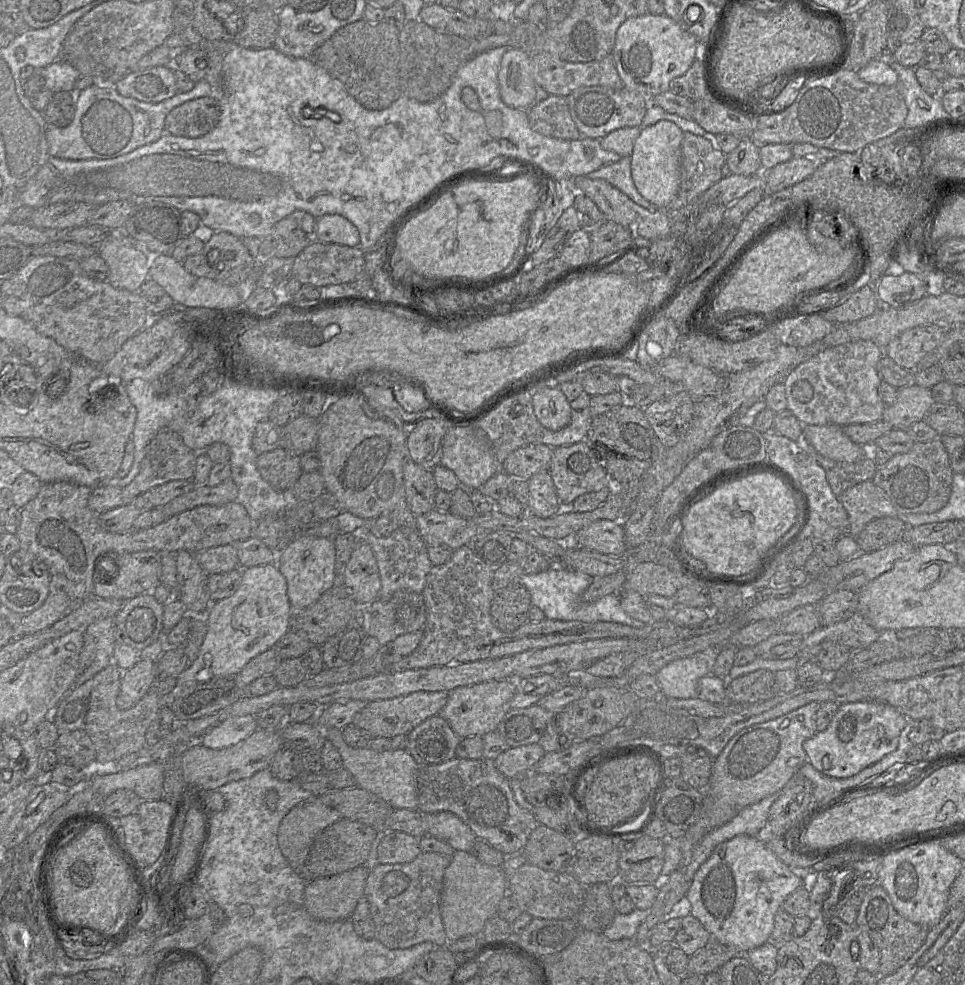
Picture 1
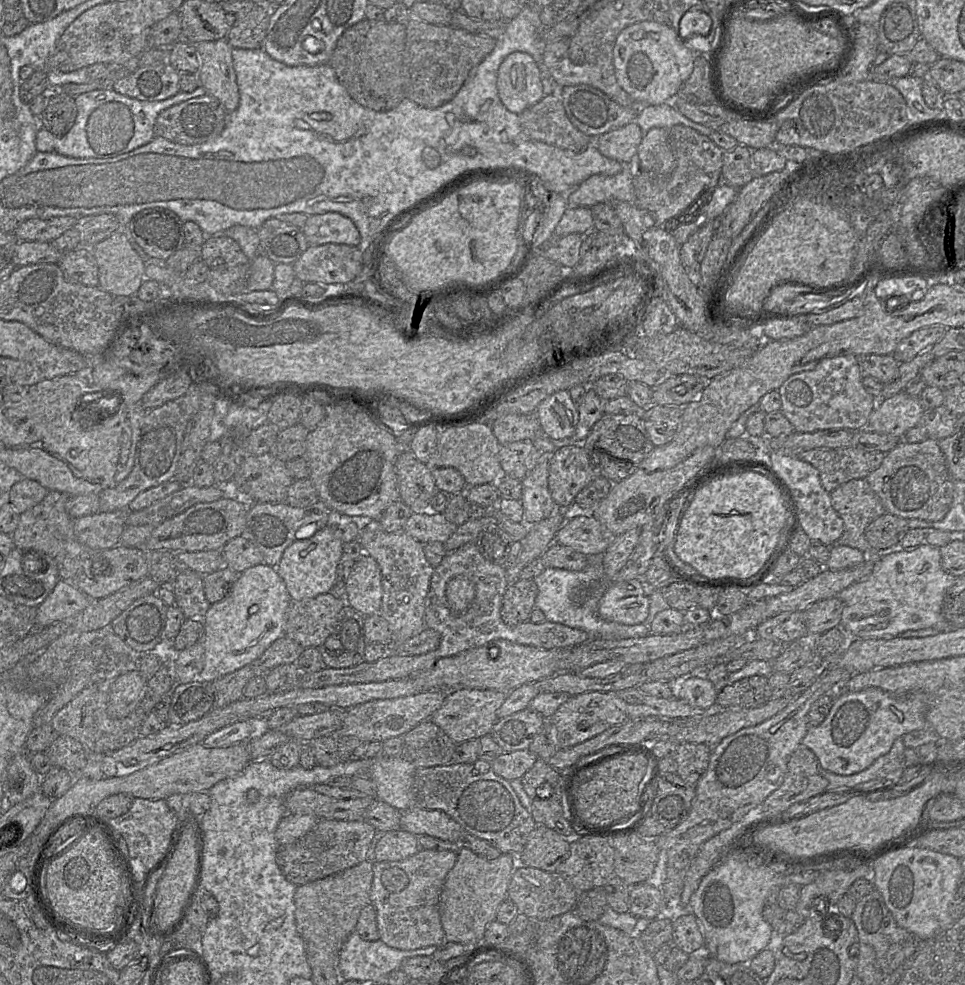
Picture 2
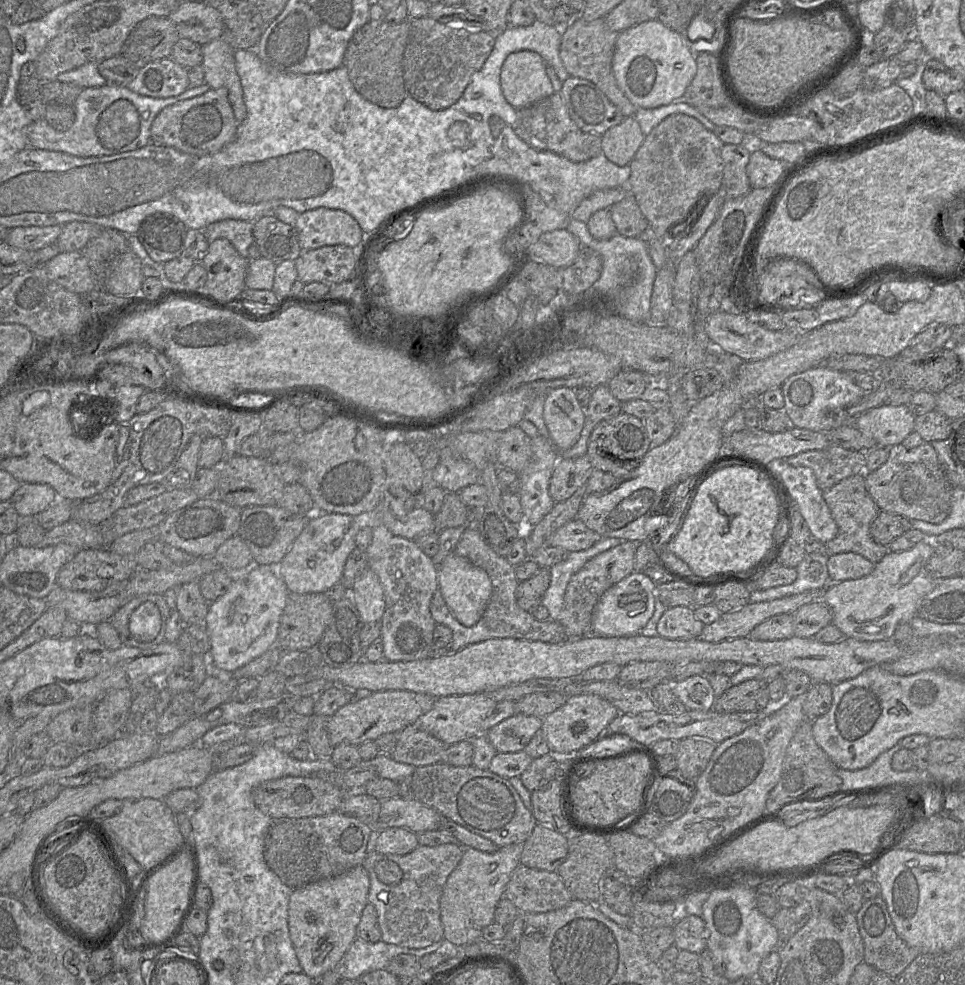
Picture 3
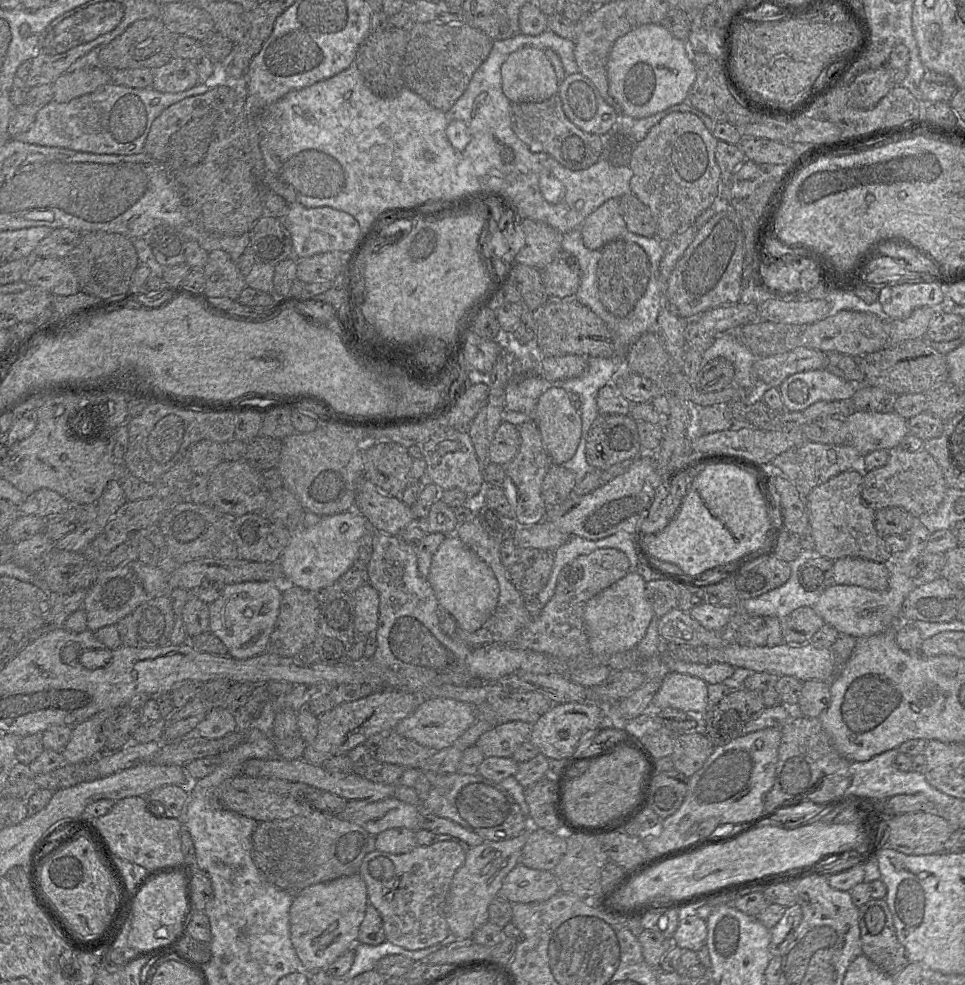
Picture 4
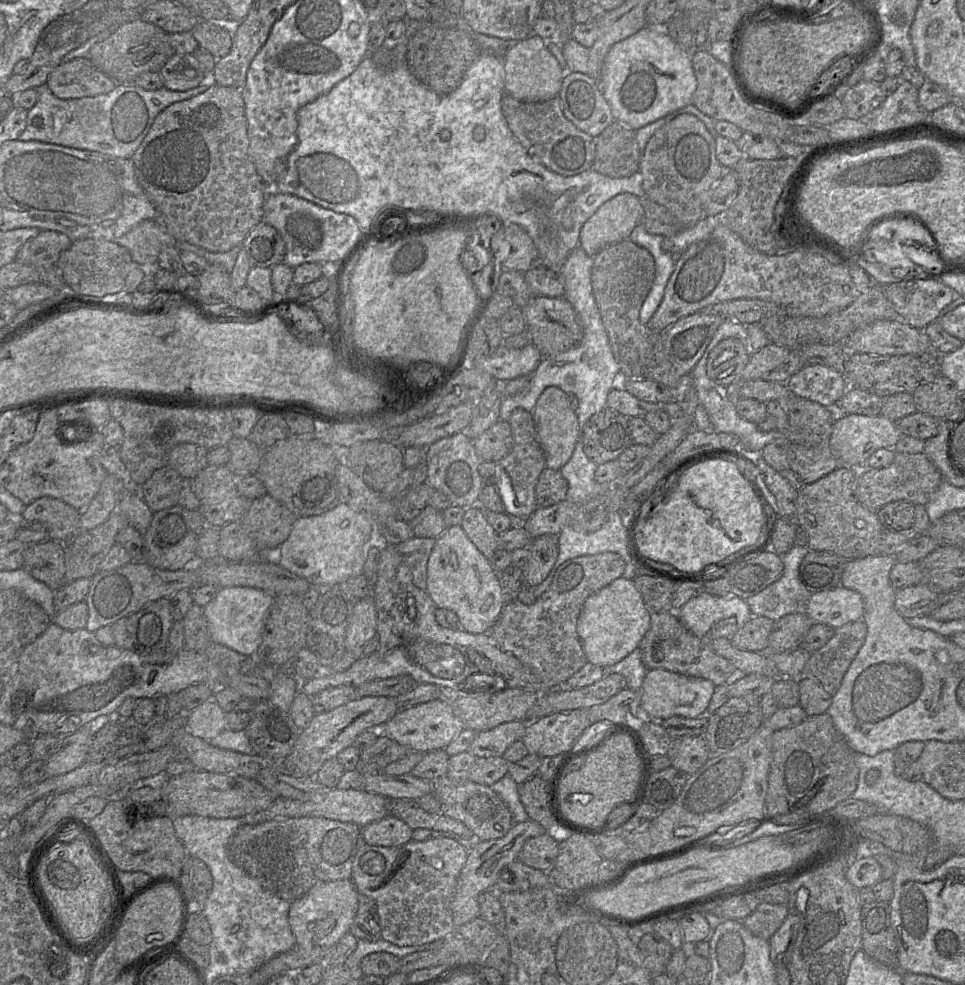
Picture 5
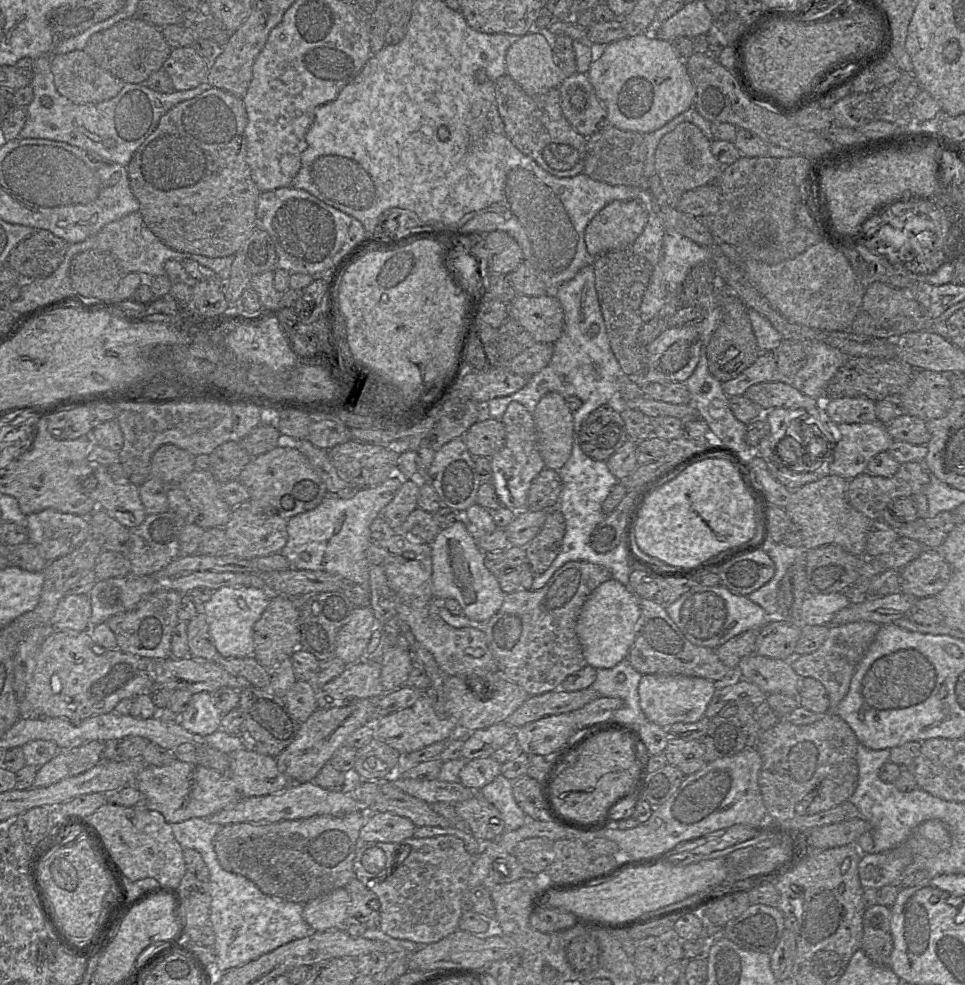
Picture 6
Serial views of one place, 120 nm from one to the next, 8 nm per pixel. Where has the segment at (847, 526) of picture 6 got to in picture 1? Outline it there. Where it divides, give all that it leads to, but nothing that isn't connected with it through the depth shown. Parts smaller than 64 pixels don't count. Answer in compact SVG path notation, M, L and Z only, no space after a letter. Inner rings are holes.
M866 480L848 488L839 496L839 500L849 517L849 534L855 538L874 519L899 517L886 493L872 480Z

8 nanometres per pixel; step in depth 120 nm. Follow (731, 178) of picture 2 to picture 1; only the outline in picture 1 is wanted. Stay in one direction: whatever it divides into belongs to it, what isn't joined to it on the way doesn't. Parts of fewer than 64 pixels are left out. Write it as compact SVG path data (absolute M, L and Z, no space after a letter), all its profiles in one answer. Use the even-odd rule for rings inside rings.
M741 138L739 145L725 155L732 174L750 176L762 171L759 145L751 138Z

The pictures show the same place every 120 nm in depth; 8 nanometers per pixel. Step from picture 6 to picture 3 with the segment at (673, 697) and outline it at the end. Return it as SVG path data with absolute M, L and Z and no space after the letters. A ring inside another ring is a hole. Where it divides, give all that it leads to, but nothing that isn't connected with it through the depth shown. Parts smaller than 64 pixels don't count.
M693 675L672 683L672 691L687 710L708 712L713 709L716 696L707 676Z

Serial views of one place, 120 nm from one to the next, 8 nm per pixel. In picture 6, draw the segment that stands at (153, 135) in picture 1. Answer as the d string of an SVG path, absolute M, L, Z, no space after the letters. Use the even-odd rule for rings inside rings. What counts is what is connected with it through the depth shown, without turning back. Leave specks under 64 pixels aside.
M52 54L42 55L32 62L33 79L30 86L34 98L26 107L26 123L17 138L64 142L94 152L125 167L130 163L136 150L155 131L161 117L168 110L212 87L203 82L193 89L160 93L150 89L145 83L124 84L122 90L112 99L98 103L75 104L58 93L50 69L51 56ZM108 138L116 141L114 148L108 149L104 146L103 141Z

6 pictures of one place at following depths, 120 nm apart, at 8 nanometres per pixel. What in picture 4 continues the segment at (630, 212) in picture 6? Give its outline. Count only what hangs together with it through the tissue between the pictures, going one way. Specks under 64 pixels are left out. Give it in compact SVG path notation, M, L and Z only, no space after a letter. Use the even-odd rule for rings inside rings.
M619 198L606 201L581 225L582 240L590 250L600 250L606 244L623 238L627 231Z

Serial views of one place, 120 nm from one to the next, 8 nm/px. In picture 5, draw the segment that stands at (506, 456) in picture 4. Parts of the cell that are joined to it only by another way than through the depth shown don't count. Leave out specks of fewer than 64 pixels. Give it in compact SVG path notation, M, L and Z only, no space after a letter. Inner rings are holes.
M498 420L473 444L481 461L499 462L512 449L512 432L508 421Z

